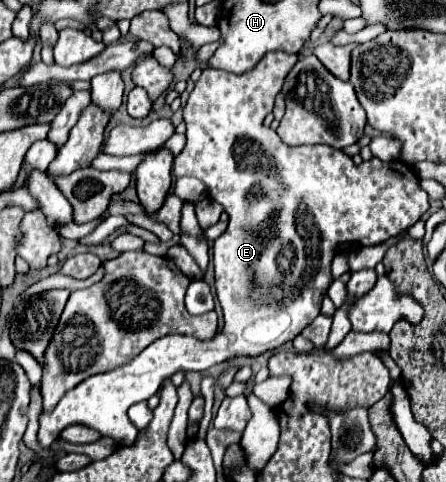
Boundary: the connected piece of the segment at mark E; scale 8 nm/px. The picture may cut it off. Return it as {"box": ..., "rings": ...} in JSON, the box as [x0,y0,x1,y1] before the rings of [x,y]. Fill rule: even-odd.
{"box":[39,52,429,448],"rings":[[[269,52],[261,58],[261,62],[245,72],[245,74],[231,74],[231,72],[225,72],[225,70],[215,70],[215,68],[207,68],[203,70],[199,82],[195,84],[185,108],[183,108],[183,120],[187,124],[187,144],[183,148],[183,152],[175,158],[175,166],[173,166],[173,172],[181,178],[181,176],[195,176],[199,180],[203,180],[209,188],[209,196],[213,200],[217,200],[223,210],[229,214],[229,224],[227,224],[227,230],[213,242],[213,262],[215,262],[215,288],[217,288],[217,298],[221,302],[221,308],[223,308],[223,328],[221,332],[217,332],[211,340],[203,342],[203,340],[197,340],[197,338],[189,338],[189,336],[163,336],[161,340],[155,340],[151,346],[148,346],[138,356],[127,362],[127,364],[121,364],[117,366],[115,370],[109,370],[109,372],[103,372],[103,374],[97,374],[97,376],[91,376],[87,380],[83,380],[81,384],[77,384],[71,392],[65,392],[65,396],[59,400],[59,404],[53,408],[53,412],[41,412],[39,416],[39,444],[49,448],[61,434],[63,428],[71,426],[71,424],[83,424],[87,428],[95,428],[101,436],[109,436],[117,442],[121,442],[123,446],[131,446],[135,440],[137,440],[137,434],[139,430],[131,424],[131,420],[127,418],[127,410],[129,406],[137,404],[137,402],[143,402],[143,400],[149,400],[165,380],[169,380],[175,372],[205,372],[209,370],[211,366],[215,364],[221,364],[221,362],[227,362],[231,358],[237,358],[237,356],[247,356],[247,358],[255,358],[255,356],[261,356],[263,352],[267,350],[275,350],[279,346],[283,346],[285,342],[291,342],[295,336],[301,334],[303,328],[307,328],[315,318],[317,314],[321,312],[321,300],[327,292],[327,288],[331,286],[333,282],[333,276],[331,276],[331,262],[335,258],[335,254],[343,248],[349,248],[349,246],[377,246],[377,244],[383,244],[387,242],[389,238],[395,238],[395,236],[401,236],[403,232],[407,232],[407,228],[411,228],[419,218],[421,214],[429,208],[429,198],[427,198],[427,192],[423,192],[419,188],[419,180],[417,176],[409,170],[407,176],[403,176],[401,172],[393,170],[391,168],[391,162],[383,162],[379,158],[371,158],[369,162],[363,162],[361,166],[355,166],[353,164],[353,158],[347,156],[345,152],[341,150],[335,150],[335,148],[327,148],[327,146],[285,146],[277,132],[273,128],[267,128],[263,126],[263,120],[265,116],[273,110],[273,102],[275,102],[275,96],[279,94],[279,90],[283,88],[283,82],[289,74],[289,70],[293,70],[295,62],[299,58],[295,54],[285,54],[285,52]]]}

